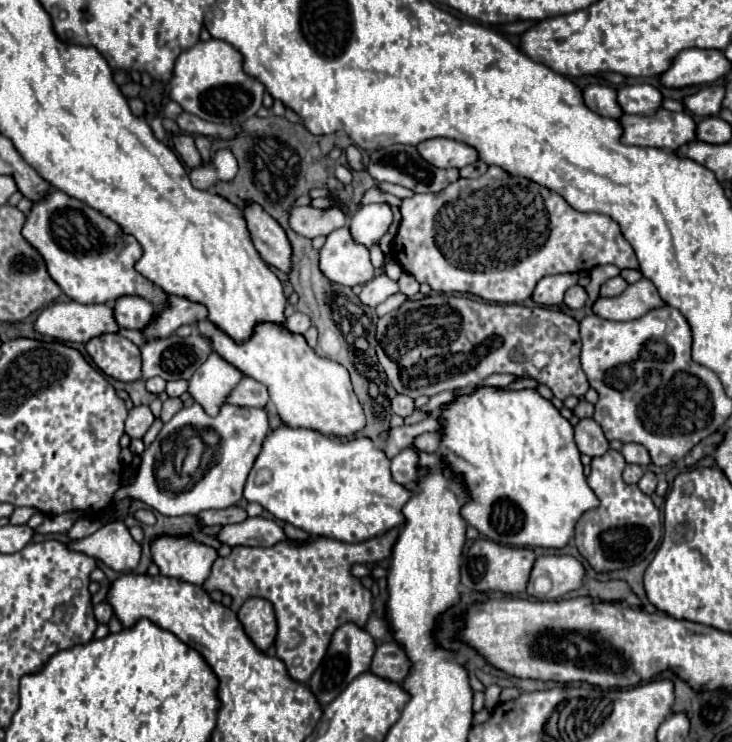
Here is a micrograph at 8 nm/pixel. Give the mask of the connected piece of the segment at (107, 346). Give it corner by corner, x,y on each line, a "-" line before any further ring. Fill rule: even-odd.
104,333
86,343
92,361
118,381
140,379
140,349
118,333

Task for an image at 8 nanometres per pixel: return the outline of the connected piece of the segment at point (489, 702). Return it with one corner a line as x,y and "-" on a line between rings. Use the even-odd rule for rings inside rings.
491,685
487,687
484,696
485,696
485,707
493,709
500,702
499,696
501,693
501,688
498,685

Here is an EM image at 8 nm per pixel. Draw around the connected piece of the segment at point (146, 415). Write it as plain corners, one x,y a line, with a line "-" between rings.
140,405
128,411
128,419
126,419
126,433
132,439
142,439
144,433
152,427
154,423
154,415
150,411
148,405

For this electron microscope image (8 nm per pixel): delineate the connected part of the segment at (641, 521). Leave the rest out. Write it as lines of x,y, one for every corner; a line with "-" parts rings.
610,449
602,457
592,459
592,473
588,477
588,485
600,499
600,505
584,517
590,517
600,527
600,551
586,559
598,573
626,569
644,561
658,547
662,535
660,511
656,509
652,499
638,489
638,485
626,485
622,481
624,465
626,461
622,453
614,449

